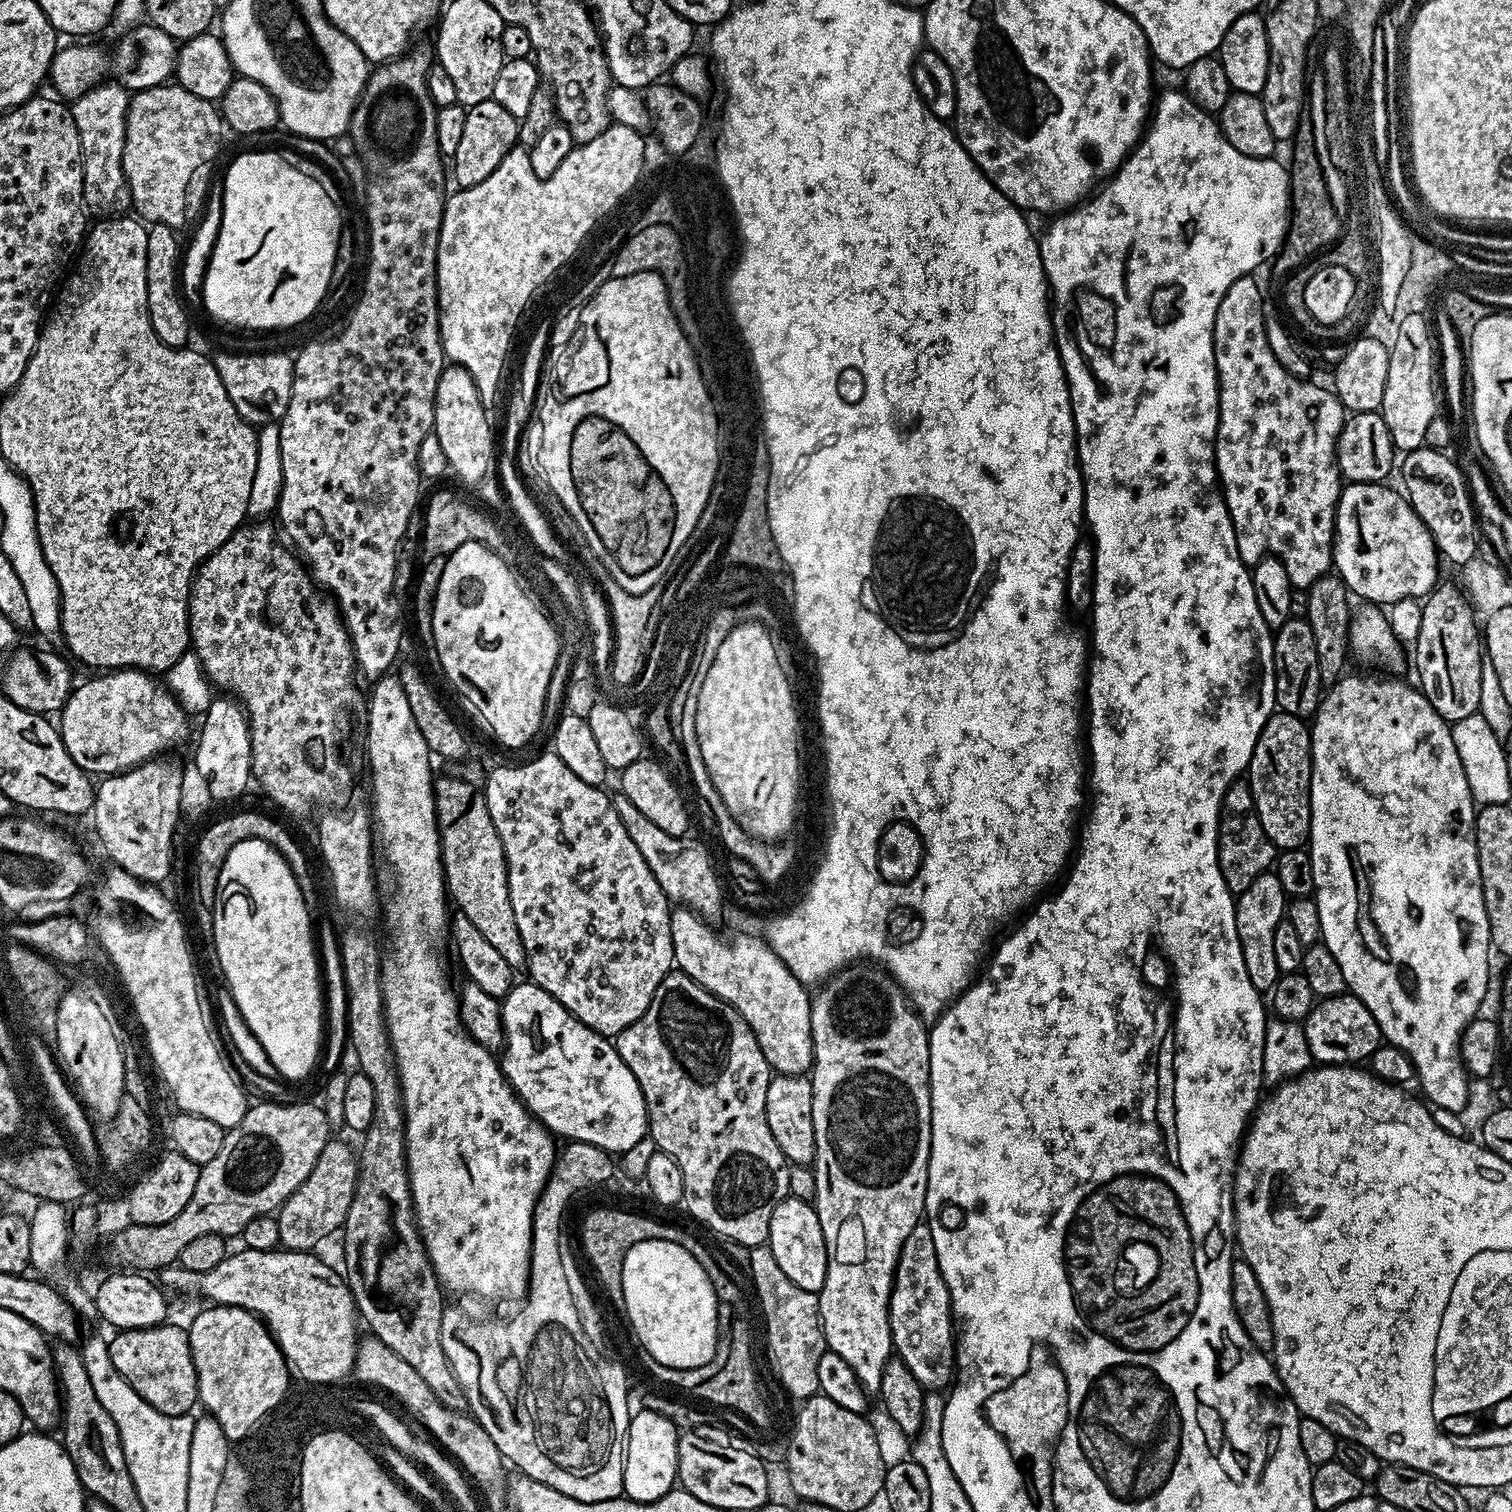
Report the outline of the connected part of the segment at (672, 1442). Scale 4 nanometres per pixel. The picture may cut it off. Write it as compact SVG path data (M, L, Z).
M641 1410L628 1421L628 1439L624 1450L623 1495L639 1504L654 1502L677 1487L678 1442L680 1432L663 1412Z

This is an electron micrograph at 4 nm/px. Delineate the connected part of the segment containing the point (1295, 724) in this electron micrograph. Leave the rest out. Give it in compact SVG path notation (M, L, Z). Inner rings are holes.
M1279 710L1266 722L1248 763L1246 783L1250 786L1262 830L1278 850L1304 848L1310 830L1310 778L1312 777L1312 734L1301 717Z

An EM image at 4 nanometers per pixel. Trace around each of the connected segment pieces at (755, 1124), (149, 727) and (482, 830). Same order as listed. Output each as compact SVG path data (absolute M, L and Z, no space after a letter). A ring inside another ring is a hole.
M673 970L666 978L662 978L658 990L654 990L654 998L650 1002L646 1014L642 1014L642 1018L638 1018L638 1022L626 1026L626 1030L619 1032L614 1037L614 1043L622 1062L626 1062L626 1066L630 1066L630 1074L634 1074L634 1078L638 1078L638 1086L642 1090L648 1111L650 1140L656 1143L655 1147L659 1151L670 1154L670 1158L674 1158L674 1162L678 1162L678 1170L682 1170L683 1207L688 1207L689 1214L694 1219L701 1220L710 1231L717 1232L718 1235L725 1236L726 1239L733 1240L736 1244L741 1244L741 1249L756 1248L759 1244L765 1243L770 1230L770 1218L774 1218L774 1206L778 1206L778 1202L789 1197L788 1169L790 1163L779 1149L774 1135L770 1134L770 1127L767 1125L766 1092L774 1073L762 1054L762 1046L758 1046L758 1038L750 1030L750 1026L742 1018L742 1014L738 1014L738 1010L734 1010L734 1006L722 1002L722 998L710 994L710 990L698 986L698 982L694 982L685 972Z
M123 669L124 716L120 713L120 684L112 674L96 674L85 684L77 683L58 713L60 737L74 762L82 771L97 777L114 776L121 769L136 768L157 759L167 748L188 736L189 713L163 683L155 684L147 671Z
M444 776L435 781L436 824L440 827L440 857L444 862L444 883L451 903L474 922L474 926L510 962L514 970L526 964L526 950L522 946L522 934L518 934L518 922L514 922L514 906L510 906L510 886L506 854L502 850L502 838L494 830L490 810L486 810L486 798L479 787L456 776Z

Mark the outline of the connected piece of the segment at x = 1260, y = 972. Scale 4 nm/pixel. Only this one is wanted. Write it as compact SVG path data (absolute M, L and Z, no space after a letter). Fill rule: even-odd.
M1275 871L1263 872L1246 890L1236 896L1236 925L1238 938L1242 946L1242 958L1246 962L1246 974L1250 974L1250 982L1261 994L1271 993L1277 978L1282 973L1278 970L1278 962L1274 959L1274 930L1286 916L1286 897L1282 890L1282 882L1278 882Z

